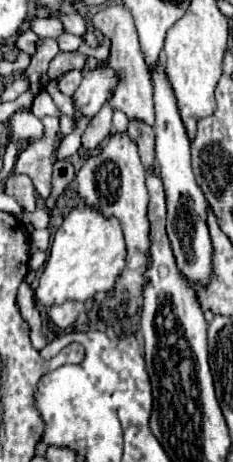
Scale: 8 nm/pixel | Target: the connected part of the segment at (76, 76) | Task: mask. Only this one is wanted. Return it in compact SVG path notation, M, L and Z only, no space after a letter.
M73 70L69 73L59 80L59 90L63 94L73 94L79 88L79 84L81 84L81 76L83 76L81 70Z

